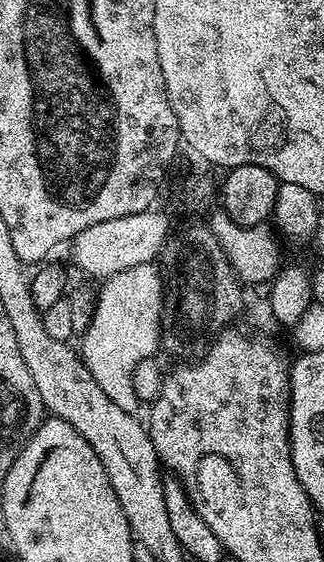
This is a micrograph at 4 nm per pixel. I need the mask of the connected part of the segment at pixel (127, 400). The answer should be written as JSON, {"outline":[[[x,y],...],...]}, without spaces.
{"outline":[[[153,263],[144,264],[121,270],[103,279],[100,286],[102,289],[97,289],[90,324],[80,336],[80,355],[92,378],[96,378],[96,386],[100,386],[120,410],[137,413],[138,392],[130,375],[157,350],[158,336],[163,335],[164,276]]]}

